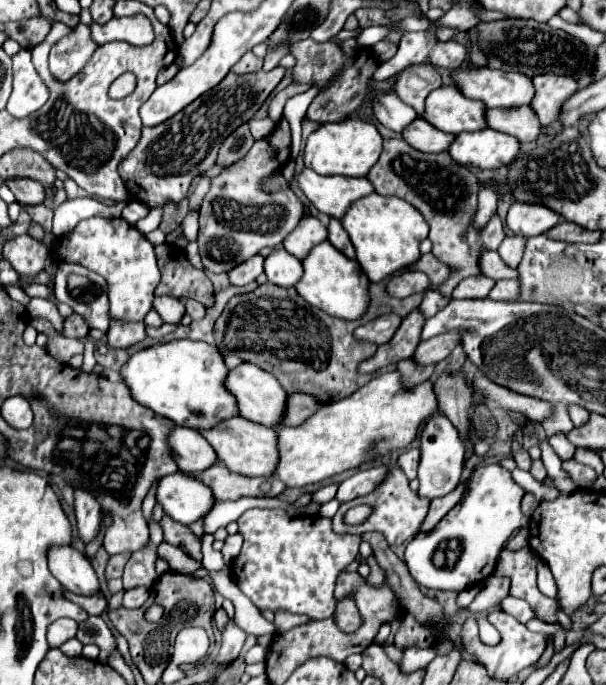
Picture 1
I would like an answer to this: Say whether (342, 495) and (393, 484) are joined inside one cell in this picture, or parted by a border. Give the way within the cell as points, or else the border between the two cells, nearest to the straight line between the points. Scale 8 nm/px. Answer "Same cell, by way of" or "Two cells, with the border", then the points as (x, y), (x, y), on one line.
Two cells, with the border (341, 504), (353, 501), (373, 491), (386, 478), (389, 466)

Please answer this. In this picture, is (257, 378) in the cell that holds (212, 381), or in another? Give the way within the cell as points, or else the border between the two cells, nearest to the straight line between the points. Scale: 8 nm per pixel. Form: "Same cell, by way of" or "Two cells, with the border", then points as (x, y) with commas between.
Two cells, with the border (229, 370), (228, 375), (226, 375), (226, 380), (224, 381), (224, 387), (236, 398), (236, 407), (238, 407), (239, 416)

